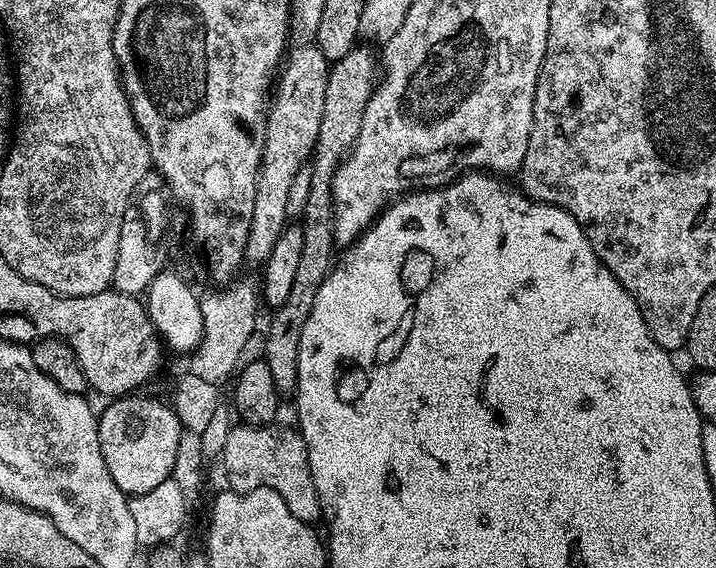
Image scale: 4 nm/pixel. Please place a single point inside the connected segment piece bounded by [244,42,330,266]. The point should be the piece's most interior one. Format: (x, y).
(291, 127)

